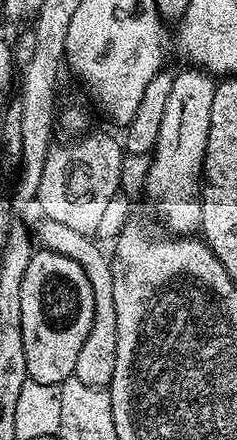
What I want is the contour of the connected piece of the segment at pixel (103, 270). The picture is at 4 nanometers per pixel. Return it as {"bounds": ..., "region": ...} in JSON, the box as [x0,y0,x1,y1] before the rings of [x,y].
{"bounds":[36,220,116,389],"region":[[[43,220],[41,224],[38,233],[36,229],[37,244],[60,255],[68,255],[68,259],[76,259],[76,263],[84,267],[88,283],[92,283],[94,296],[92,331],[88,331],[88,339],[84,339],[84,347],[80,347],[73,376],[80,379],[80,383],[88,383],[88,387],[101,389],[109,386],[116,371],[116,299],[113,298],[114,270],[111,258],[109,256],[106,258],[105,251],[94,242],[95,238],[91,234],[76,231],[65,223]]]}

